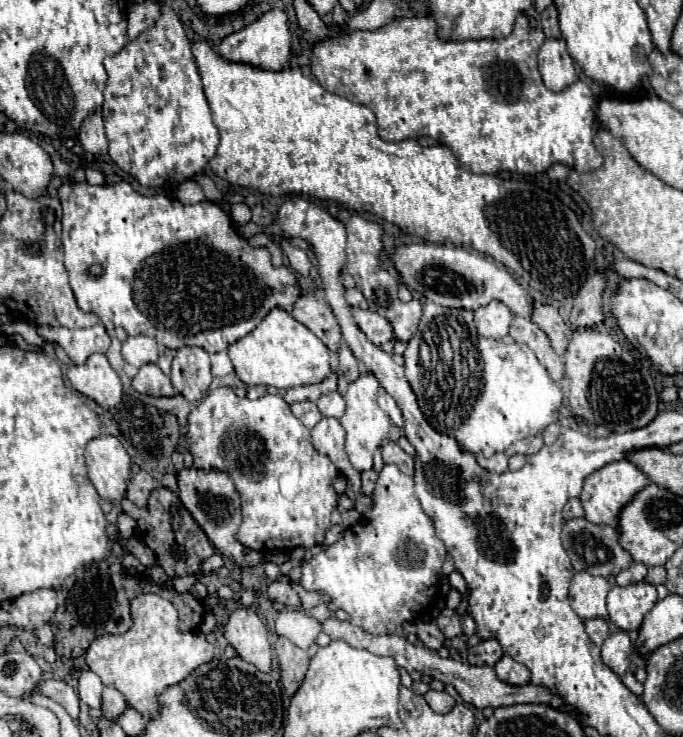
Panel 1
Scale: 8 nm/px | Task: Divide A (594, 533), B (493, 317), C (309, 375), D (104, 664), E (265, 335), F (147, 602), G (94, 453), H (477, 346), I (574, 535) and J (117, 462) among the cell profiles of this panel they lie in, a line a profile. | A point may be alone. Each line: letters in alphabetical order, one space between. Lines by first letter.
A I
B
C E
D F
G J
H

